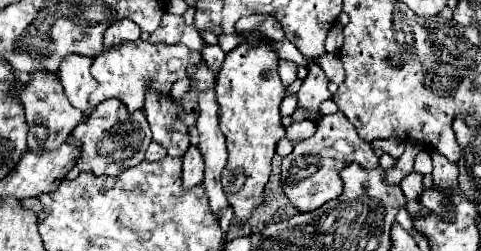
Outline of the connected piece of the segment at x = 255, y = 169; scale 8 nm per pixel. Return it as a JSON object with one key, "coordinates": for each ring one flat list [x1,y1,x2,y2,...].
{"coordinates":[[256,30,242,32,240,36,242,44,226,54,226,60,218,70,216,98,220,108,220,130,224,132,228,146,228,164,222,172,222,186,238,222,246,224,252,208,262,202,276,144,286,138,280,116,280,102,286,90,278,76,280,58,270,40]]}

